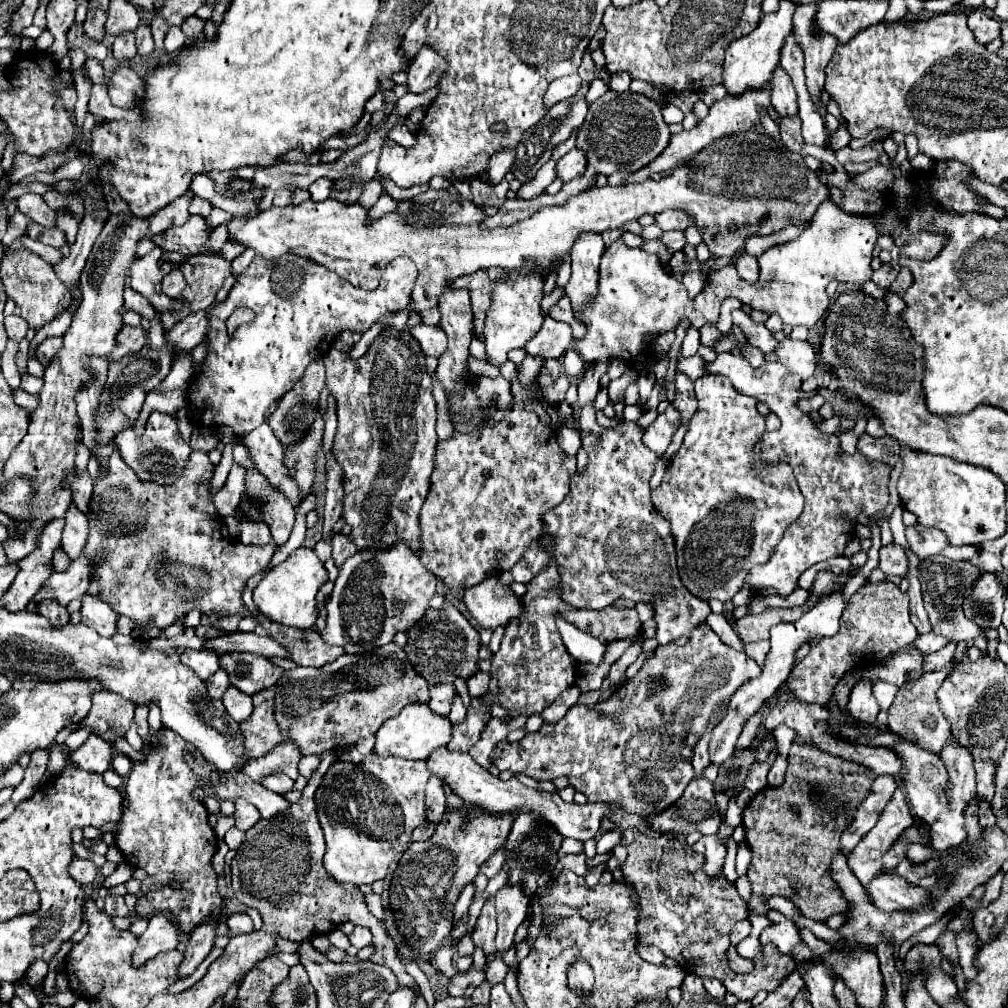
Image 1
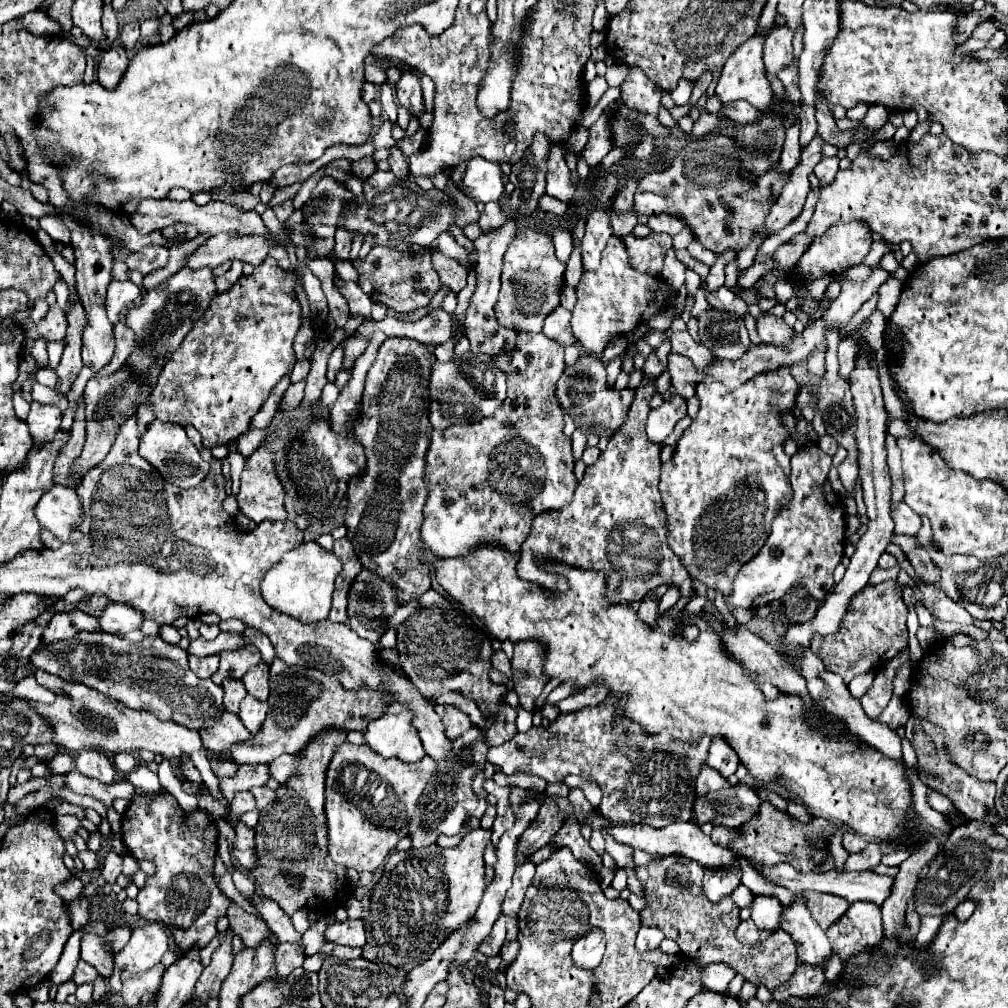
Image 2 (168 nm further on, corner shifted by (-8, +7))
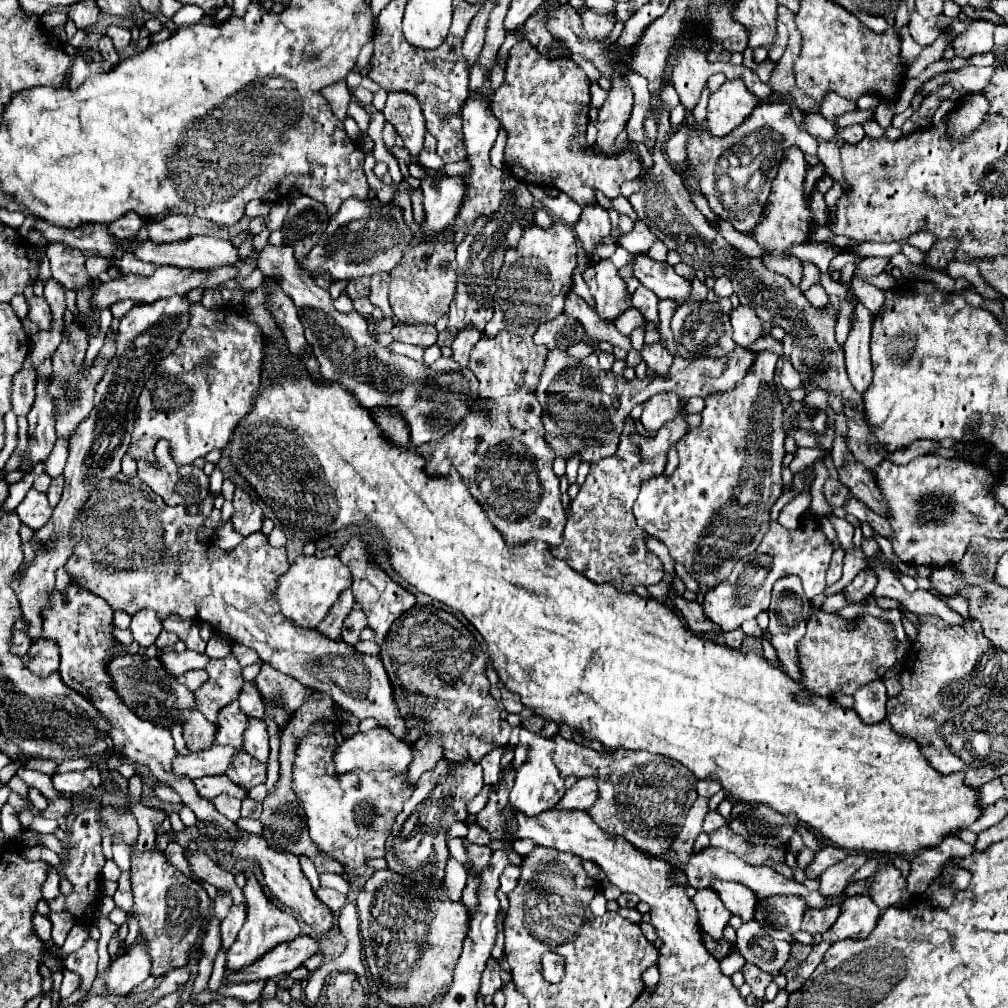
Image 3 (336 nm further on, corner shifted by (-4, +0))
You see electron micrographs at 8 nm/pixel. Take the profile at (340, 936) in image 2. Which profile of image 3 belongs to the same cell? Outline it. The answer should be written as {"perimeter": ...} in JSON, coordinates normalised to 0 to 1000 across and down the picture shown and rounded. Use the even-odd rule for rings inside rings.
{"perimeter":[[[300,928],[290,936],[278,936],[270,943],[262,945],[254,955],[242,959],[242,963],[224,963],[220,969],[220,977],[224,975],[250,975],[250,973],[266,973],[278,969],[282,965],[292,963],[302,955],[308,947],[315,943],[312,932]]]}

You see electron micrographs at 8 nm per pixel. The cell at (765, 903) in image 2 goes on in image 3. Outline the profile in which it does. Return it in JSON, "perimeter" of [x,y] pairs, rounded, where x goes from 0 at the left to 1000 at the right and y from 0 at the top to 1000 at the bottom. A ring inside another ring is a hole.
{"perimeter":[[[706,876],[704,882],[708,882],[714,888],[718,900],[726,908],[732,908],[736,914],[746,912],[752,892],[746,884],[742,884],[742,880],[738,880],[734,876]]]}

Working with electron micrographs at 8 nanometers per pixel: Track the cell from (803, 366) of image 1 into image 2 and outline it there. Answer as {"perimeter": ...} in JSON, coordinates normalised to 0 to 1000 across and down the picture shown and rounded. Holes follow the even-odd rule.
{"perimeter":[[[758,313],[758,315],[752,315],[750,319],[752,319],[752,333],[760,341],[778,343],[778,341],[784,341],[788,337],[788,325],[782,323],[776,315]]]}

